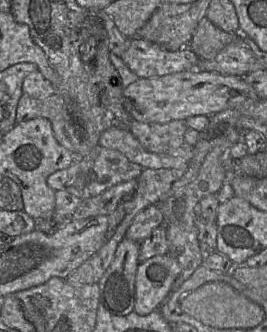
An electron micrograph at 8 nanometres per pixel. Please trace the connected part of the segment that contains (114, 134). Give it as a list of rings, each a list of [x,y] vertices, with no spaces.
[[[109,128],[101,134],[99,145],[121,152],[143,169],[175,168],[186,171],[188,167],[188,162],[181,160],[180,157],[156,154],[146,150],[130,130]]]

